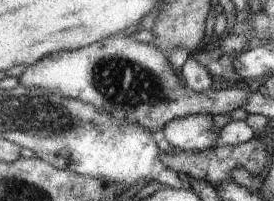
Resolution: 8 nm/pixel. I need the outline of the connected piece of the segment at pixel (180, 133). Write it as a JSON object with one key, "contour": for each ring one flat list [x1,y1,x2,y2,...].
{"contour":[[190,115,168,121,159,136,165,137,175,150,202,152,223,146,219,140,220,130,211,115]]}

